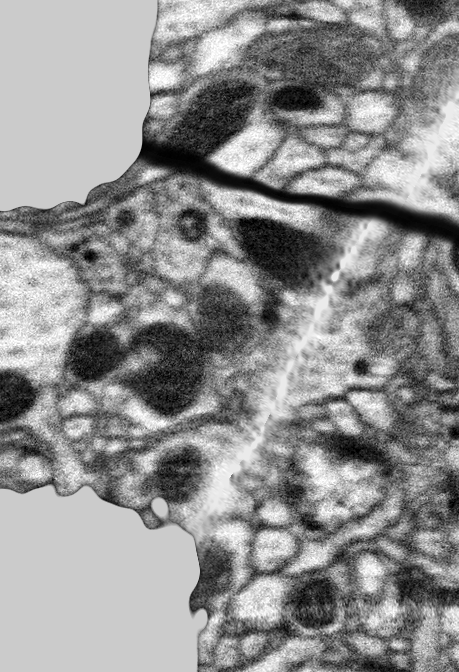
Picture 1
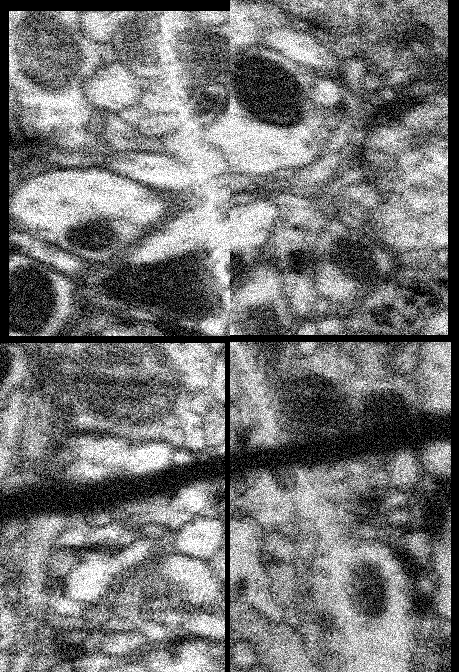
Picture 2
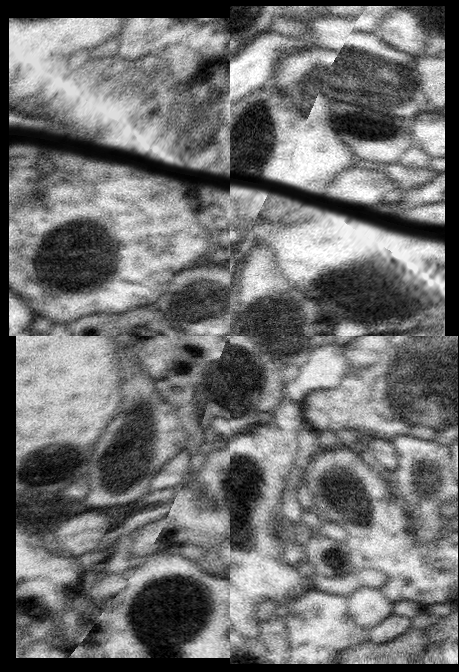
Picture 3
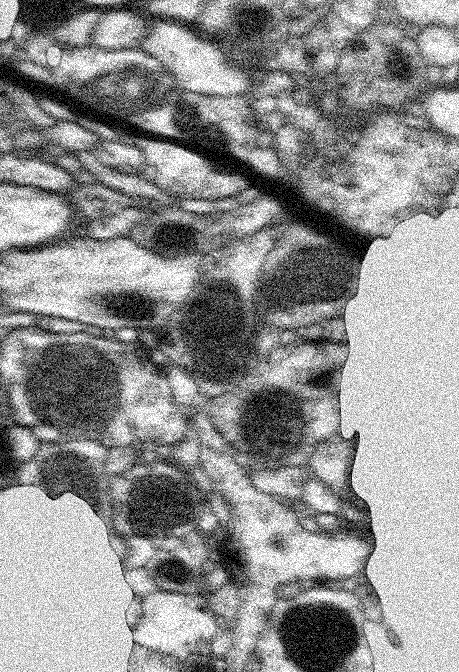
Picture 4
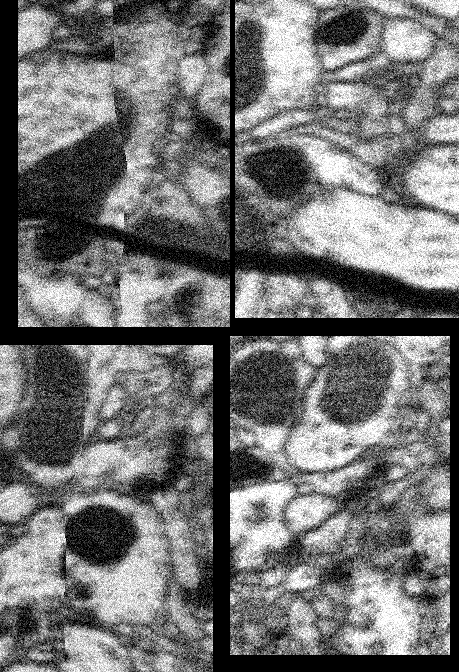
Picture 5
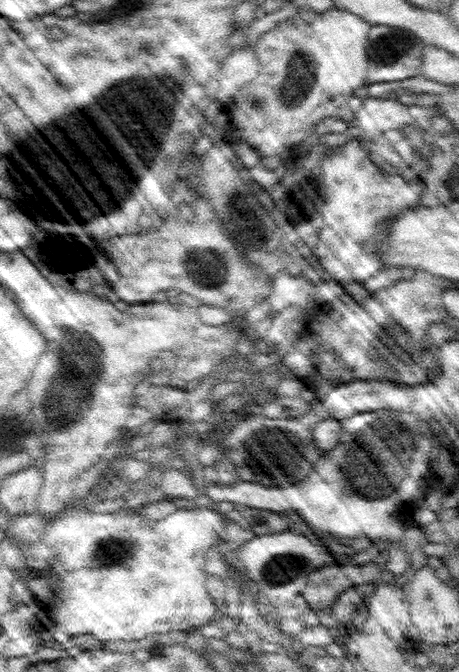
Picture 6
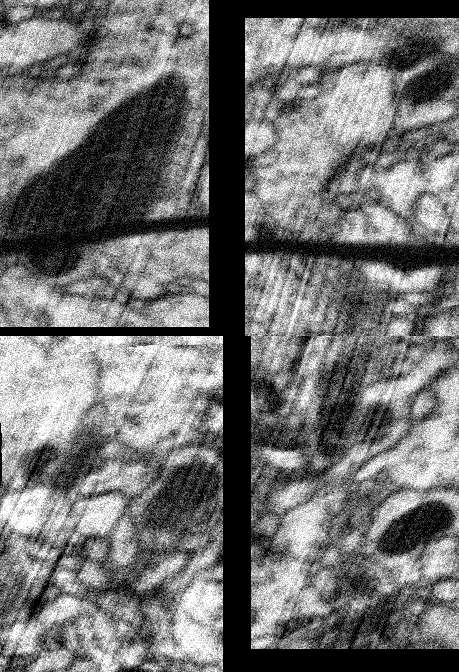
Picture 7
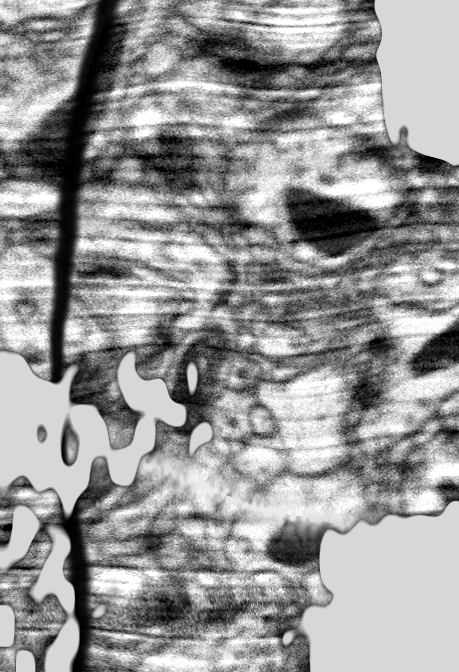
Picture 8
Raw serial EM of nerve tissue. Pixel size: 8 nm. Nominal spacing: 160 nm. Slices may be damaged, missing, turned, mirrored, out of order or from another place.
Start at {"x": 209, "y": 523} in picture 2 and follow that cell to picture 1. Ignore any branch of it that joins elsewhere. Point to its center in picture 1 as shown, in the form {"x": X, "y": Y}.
{"x": 273, "y": 548}

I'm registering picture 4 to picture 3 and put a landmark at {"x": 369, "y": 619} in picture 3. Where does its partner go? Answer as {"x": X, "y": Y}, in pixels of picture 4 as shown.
{"x": 132, "y": 619}

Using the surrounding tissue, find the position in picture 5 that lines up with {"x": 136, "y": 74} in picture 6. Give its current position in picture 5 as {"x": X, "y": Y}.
{"x": 123, "y": 74}

